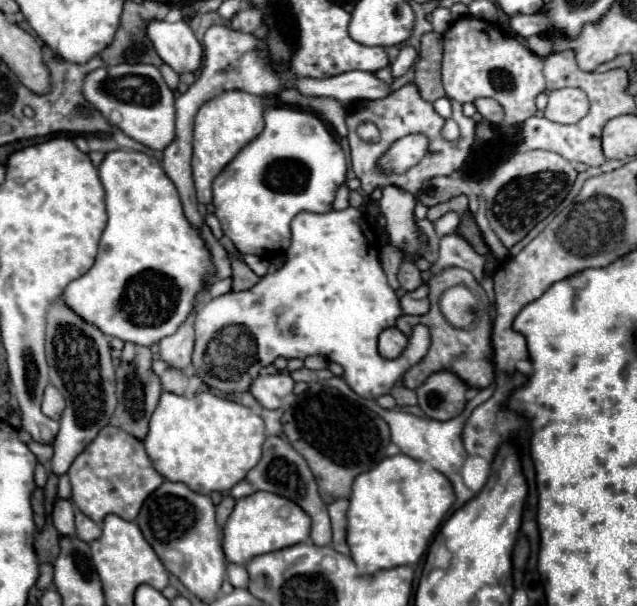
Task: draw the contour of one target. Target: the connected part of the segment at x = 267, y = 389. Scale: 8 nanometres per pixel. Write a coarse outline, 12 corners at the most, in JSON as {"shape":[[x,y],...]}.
{"shape":[[287,372],[257,376],[251,394],[263,408],[279,408],[293,394]]}

